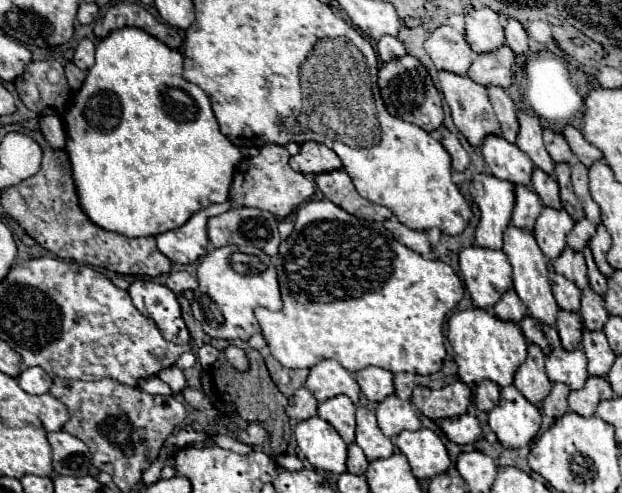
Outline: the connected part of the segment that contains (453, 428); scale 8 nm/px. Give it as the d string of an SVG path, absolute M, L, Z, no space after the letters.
M462 414L456 418L446 418L440 424L442 432L448 436L448 440L456 444L472 444L482 436L482 428L476 416Z

